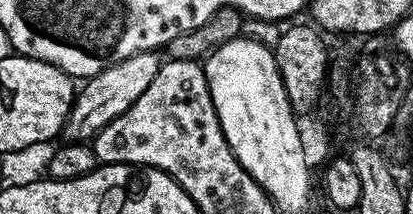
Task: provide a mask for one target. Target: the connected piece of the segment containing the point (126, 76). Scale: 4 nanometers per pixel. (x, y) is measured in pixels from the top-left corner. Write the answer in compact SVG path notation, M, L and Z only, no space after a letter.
M155 52L136 53L133 57L127 57L109 69L104 69L98 75L87 78L83 82L84 90L75 94L72 110L68 112L68 119L64 122L63 136L68 139L92 139L97 133L102 132L107 125L118 115L122 115L136 102L150 87L150 83L156 77L162 64L161 58Z

